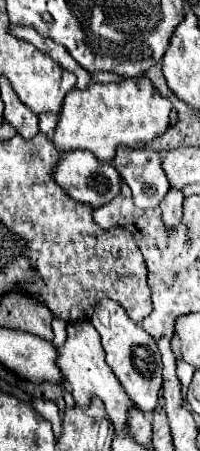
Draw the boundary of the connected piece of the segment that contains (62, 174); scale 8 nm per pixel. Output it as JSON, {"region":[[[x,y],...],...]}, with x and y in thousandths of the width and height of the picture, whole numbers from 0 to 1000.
{"region":[[[305,335],[265,375],[265,397],[355,441],[455,459],[505,459],[545,450],[565,437],[585,437],[605,406],[605,392],[575,379],[575,370],[545,361],[485,361],[485,353],[445,344],[445,335]]]}

